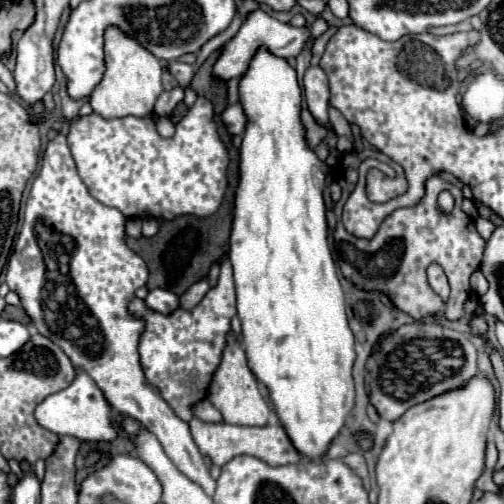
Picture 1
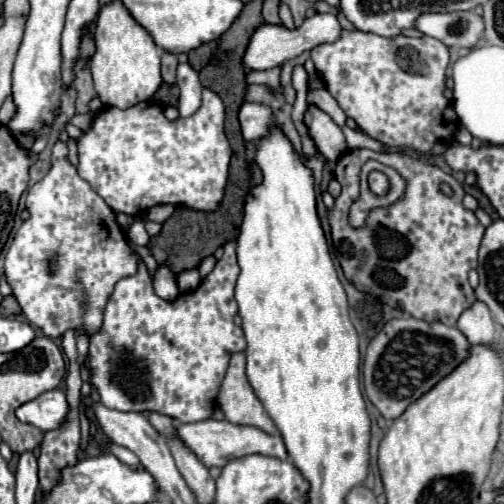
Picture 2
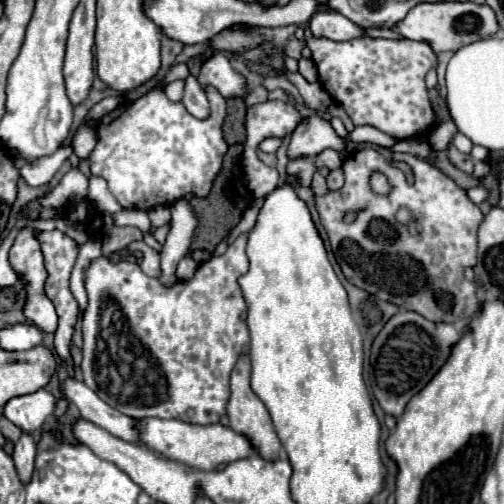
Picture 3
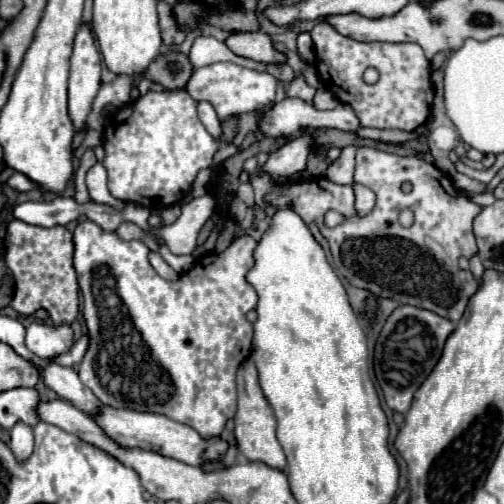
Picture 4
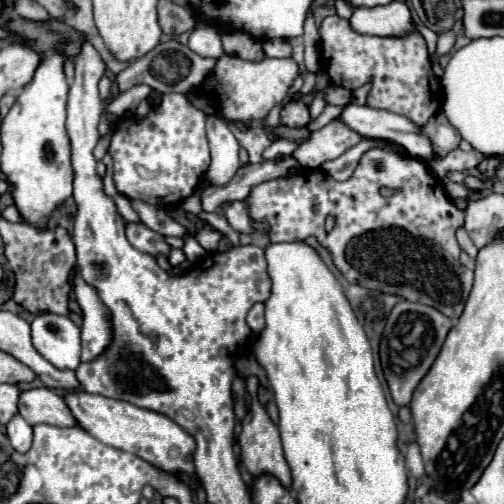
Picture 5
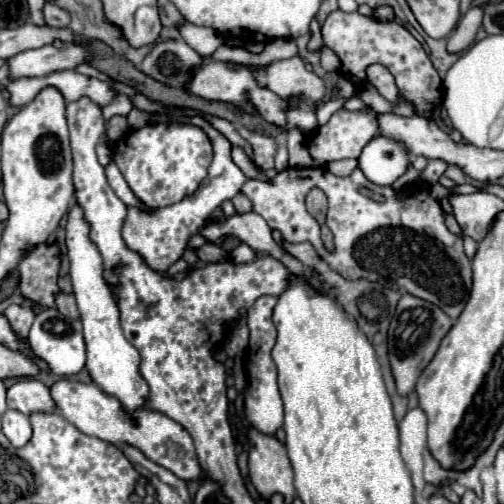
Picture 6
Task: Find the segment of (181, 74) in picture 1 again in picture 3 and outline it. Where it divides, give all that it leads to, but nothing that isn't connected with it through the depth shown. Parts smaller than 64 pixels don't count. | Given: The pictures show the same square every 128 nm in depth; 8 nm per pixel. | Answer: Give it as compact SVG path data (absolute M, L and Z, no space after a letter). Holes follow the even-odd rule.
M194 76L186 78L186 92L184 92L182 104L186 106L186 110L192 116L196 116L200 120L206 120L210 116L210 104L208 104L206 92L200 88L200 84Z

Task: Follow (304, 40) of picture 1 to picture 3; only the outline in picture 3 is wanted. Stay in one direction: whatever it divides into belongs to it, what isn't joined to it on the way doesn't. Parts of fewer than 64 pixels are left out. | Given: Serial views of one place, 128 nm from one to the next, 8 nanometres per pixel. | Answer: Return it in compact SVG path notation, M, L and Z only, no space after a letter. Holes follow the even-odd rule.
M316 12L310 20L314 36L326 36L330 40L354 40L366 36L366 30L338 12Z

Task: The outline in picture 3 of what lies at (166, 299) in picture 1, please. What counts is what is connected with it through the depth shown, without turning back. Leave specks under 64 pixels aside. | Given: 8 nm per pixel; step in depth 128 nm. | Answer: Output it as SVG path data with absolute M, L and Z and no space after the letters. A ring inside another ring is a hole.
M186 198L172 204L170 210L172 210L170 232L168 232L164 248L160 252L160 256L162 256L162 276L160 276L160 280L166 286L176 282L176 274L174 274L176 264L190 252L194 230L198 226L196 212Z

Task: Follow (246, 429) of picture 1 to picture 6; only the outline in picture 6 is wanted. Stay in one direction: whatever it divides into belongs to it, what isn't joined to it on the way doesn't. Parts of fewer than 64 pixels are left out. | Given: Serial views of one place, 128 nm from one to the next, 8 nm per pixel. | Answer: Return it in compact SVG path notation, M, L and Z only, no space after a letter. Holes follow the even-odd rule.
M58 380L50 386L52 400L56 404L56 410L74 424L84 434L96 436L100 440L106 440L110 444L132 444L140 448L152 462L172 470L182 480L196 480L200 474L200 464L196 458L192 436L174 420L168 416L154 412L154 410L138 410L134 414L136 422L130 422L130 416L122 410L120 402L114 396L108 396L102 392L96 384L84 384L78 380Z

